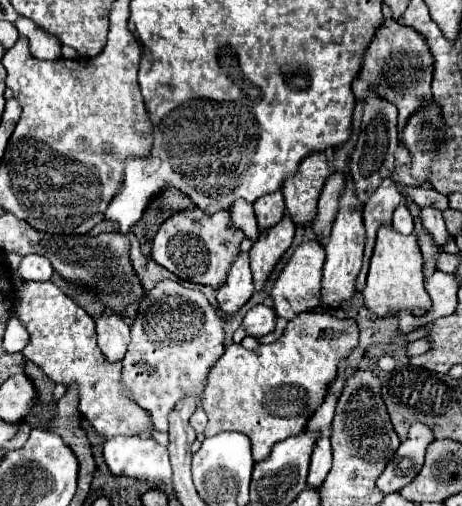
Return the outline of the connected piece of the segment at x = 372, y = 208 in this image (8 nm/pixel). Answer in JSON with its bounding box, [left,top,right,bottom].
[357,177,403,289]

